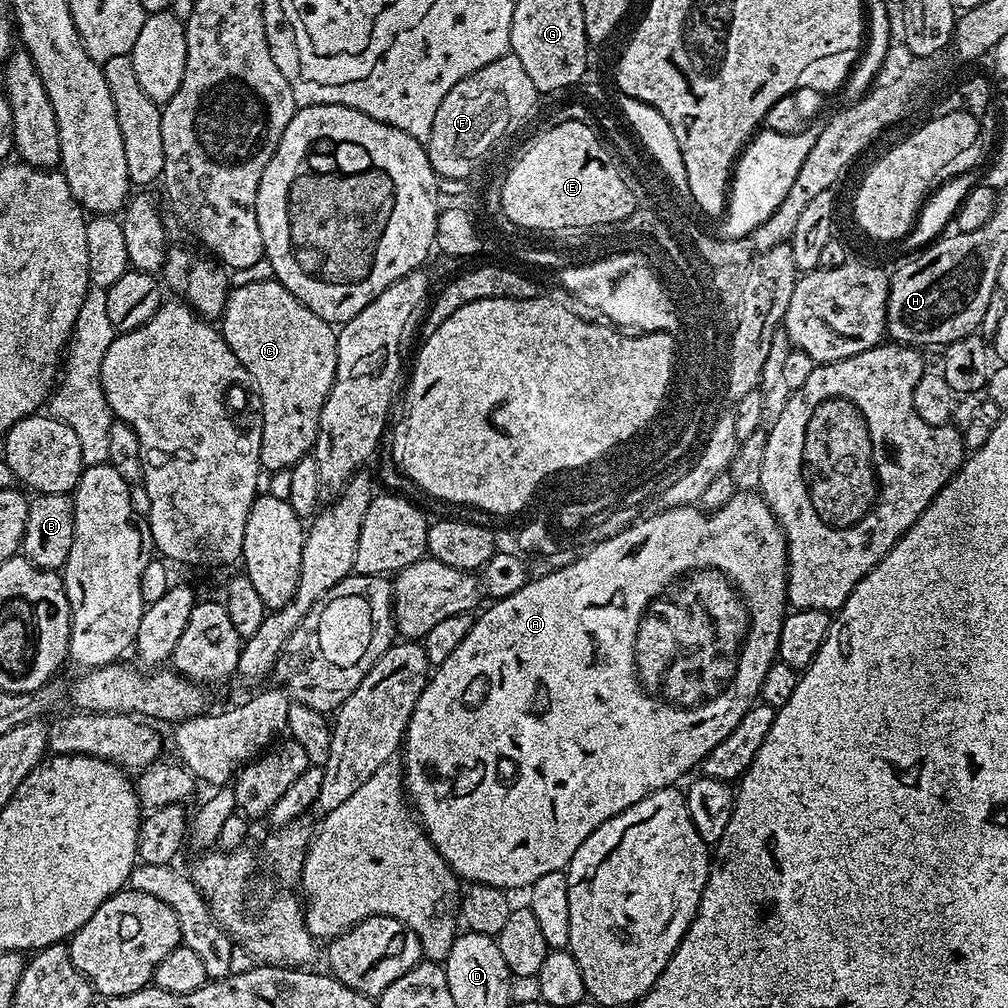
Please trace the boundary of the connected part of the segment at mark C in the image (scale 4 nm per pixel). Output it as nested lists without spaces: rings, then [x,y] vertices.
[[[279,280],[252,282],[250,285],[233,287],[228,293],[222,319],[218,327],[225,342],[234,350],[238,362],[250,374],[252,386],[260,395],[262,418],[262,442],[260,443],[260,466],[269,473],[292,465],[311,453],[318,434],[318,422],[322,406],[332,389],[336,373],[337,329],[318,314],[314,314],[301,300],[294,298]]]

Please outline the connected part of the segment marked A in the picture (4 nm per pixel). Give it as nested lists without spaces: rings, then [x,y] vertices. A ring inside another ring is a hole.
[[[752,490],[737,491],[736,495],[730,498],[730,502],[726,502],[720,508],[709,512],[696,506],[665,507],[661,511],[654,513],[653,516],[645,515],[629,524],[627,528],[621,528],[620,531],[609,534],[606,539],[599,540],[598,543],[591,545],[585,551],[588,552],[585,556],[583,554],[577,555],[576,560],[570,562],[570,566],[562,566],[545,576],[529,579],[521,589],[515,590],[508,597],[502,597],[489,603],[489,608],[486,609],[487,607],[485,607],[479,613],[481,616],[477,615],[473,619],[470,634],[466,634],[466,638],[462,638],[458,650],[454,650],[454,654],[450,654],[450,658],[446,658],[446,662],[442,662],[431,673],[428,684],[422,690],[422,694],[414,706],[414,714],[410,718],[408,728],[404,731],[402,775],[407,799],[410,801],[420,824],[424,827],[424,833],[427,834],[429,842],[438,850],[438,854],[442,854],[442,858],[452,867],[452,871],[461,881],[468,884],[485,884],[505,890],[511,890],[511,888],[527,890],[534,882],[538,882],[538,878],[542,878],[542,874],[564,872],[569,862],[574,858],[578,846],[582,846],[582,842],[586,842],[586,838],[590,838],[590,834],[594,834],[594,830],[598,830],[598,826],[602,826],[602,822],[606,822],[610,818],[622,814],[622,810],[642,802],[642,798],[646,798],[651,792],[673,787],[677,782],[680,782],[676,780],[682,779],[691,768],[699,769],[704,763],[706,754],[710,754],[710,750],[714,750],[714,746],[718,746],[718,742],[722,742],[722,738],[726,738],[726,734],[730,734],[730,730],[734,730],[734,726],[738,726],[738,722],[742,722],[745,714],[751,710],[753,704],[757,703],[760,687],[763,686],[765,678],[768,677],[770,666],[777,663],[780,650],[780,631],[784,625],[786,609],[789,607],[788,543],[784,541],[784,529],[776,523],[776,516],[770,510],[770,506],[763,496]]]

